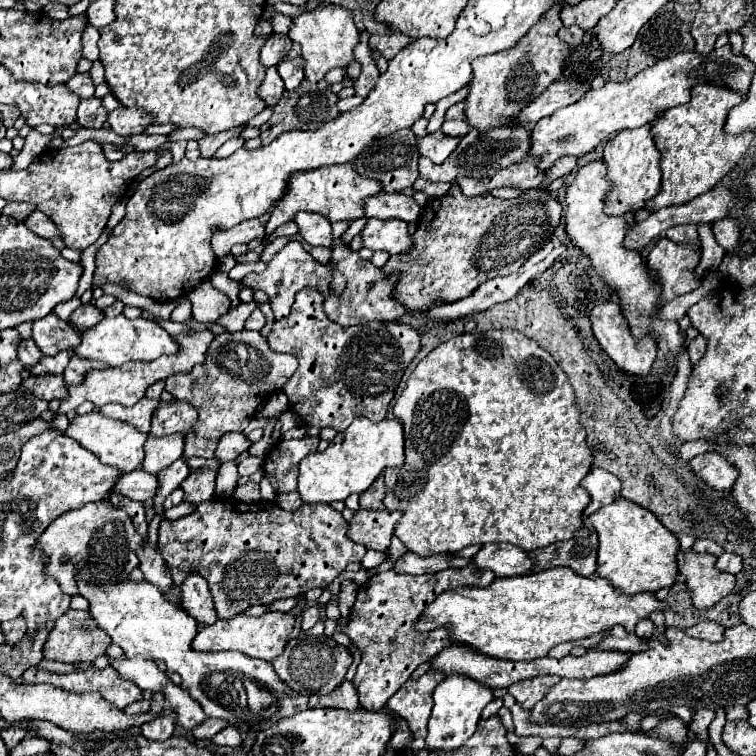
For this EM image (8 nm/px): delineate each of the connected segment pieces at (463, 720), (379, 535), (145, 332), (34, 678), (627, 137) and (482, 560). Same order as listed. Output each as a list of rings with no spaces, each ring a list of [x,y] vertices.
[[[450,676],[442,680],[434,690],[434,708],[428,720],[428,736],[426,746],[430,752],[448,752],[458,750],[466,744],[466,740],[476,732],[480,712],[492,700],[492,690],[482,686],[466,676]]]
[[[356,510],[348,526],[348,538],[372,550],[386,550],[400,512],[390,510]]]
[[[124,314],[116,318],[104,318],[98,326],[90,328],[86,334],[82,334],[82,342],[76,350],[80,358],[88,360],[100,360],[106,362],[108,366],[122,366],[130,360],[140,360],[140,362],[152,362],[158,356],[164,354],[176,354],[180,352],[180,344],[174,336],[170,336],[158,322],[148,320],[148,318],[136,318],[130,320]]]
[[[112,666],[104,670],[98,670],[98,668],[90,668],[86,672],[76,670],[72,674],[50,674],[42,668],[28,668],[22,674],[22,682],[24,684],[52,684],[74,694],[98,692],[106,702],[110,702],[118,710],[142,698],[142,690],[134,682],[124,680]]]
[[[650,124],[634,128],[634,130],[622,130],[612,140],[608,140],[608,144],[604,146],[604,162],[608,166],[606,176],[612,182],[612,190],[606,198],[606,214],[618,216],[628,210],[638,212],[640,208],[644,208],[646,200],[650,200],[658,194],[660,178],[662,178],[660,152],[654,144]]]
[[[484,544],[470,562],[480,570],[492,570],[498,578],[506,576],[520,576],[530,570],[530,558],[524,550],[512,544]]]

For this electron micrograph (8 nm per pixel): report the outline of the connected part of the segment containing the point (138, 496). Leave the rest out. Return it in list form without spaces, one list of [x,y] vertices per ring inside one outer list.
[[[134,470],[134,472],[128,472],[128,474],[120,476],[116,480],[116,484],[112,486],[112,490],[108,492],[108,496],[114,492],[114,494],[126,496],[130,500],[140,500],[142,502],[146,498],[154,498],[156,486],[158,486],[156,476],[152,476],[144,470]]]

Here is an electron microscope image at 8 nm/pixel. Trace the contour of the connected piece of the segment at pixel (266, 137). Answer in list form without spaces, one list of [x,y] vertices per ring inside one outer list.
[[[302,80],[300,86],[292,92],[284,92],[280,102],[274,106],[274,114],[272,118],[260,126],[260,140],[262,144],[270,144],[274,138],[278,138],[284,132],[290,130],[316,130],[318,126],[330,122],[332,118],[338,116],[338,108],[336,108],[338,96],[332,92],[322,92],[316,84]]]

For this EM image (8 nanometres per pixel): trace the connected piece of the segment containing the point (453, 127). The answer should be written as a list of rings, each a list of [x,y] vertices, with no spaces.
[[[460,100],[460,102],[456,102],[454,106],[448,108],[448,112],[446,112],[446,122],[444,122],[444,126],[442,126],[442,132],[444,132],[444,134],[452,134],[452,136],[464,136],[464,134],[470,130],[468,122],[464,120],[464,116],[466,116],[464,100]]]

